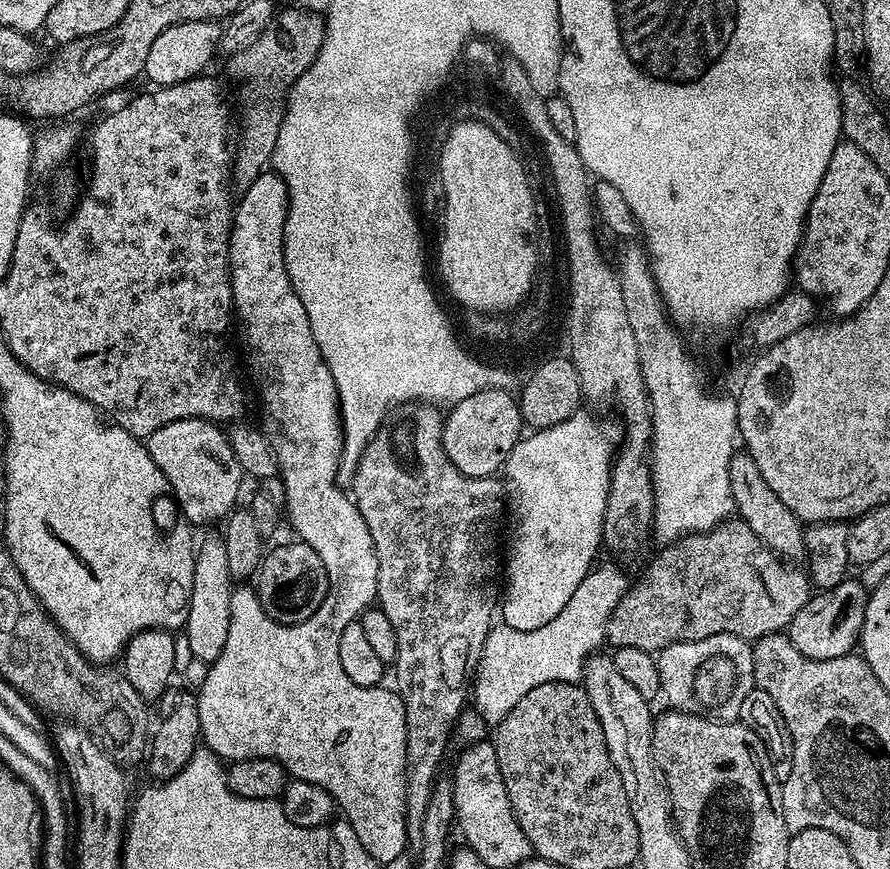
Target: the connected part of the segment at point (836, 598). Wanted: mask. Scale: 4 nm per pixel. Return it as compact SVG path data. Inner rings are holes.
M845 578L838 586L809 595L802 610L794 614L786 629L786 634L790 642L794 642L798 654L806 654L806 658L815 660L849 655L857 647L860 638L862 622L866 618L868 593L869 589L859 579Z

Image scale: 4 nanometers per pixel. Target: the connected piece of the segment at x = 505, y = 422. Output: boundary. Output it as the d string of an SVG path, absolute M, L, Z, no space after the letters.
M504 386L487 388L478 394L470 394L470 398L462 398L462 402L451 405L450 411L444 416L444 449L454 466L467 476L491 476L499 473L508 461L510 450L522 438L522 421L520 406L515 395L512 396Z

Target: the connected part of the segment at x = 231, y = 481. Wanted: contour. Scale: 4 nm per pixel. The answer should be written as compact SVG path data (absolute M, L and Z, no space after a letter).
M199 418L170 422L147 436L146 447L150 458L154 458L154 466L158 466L166 482L170 482L180 514L189 524L199 526L223 521L237 507L240 483L246 480L246 473L223 427Z

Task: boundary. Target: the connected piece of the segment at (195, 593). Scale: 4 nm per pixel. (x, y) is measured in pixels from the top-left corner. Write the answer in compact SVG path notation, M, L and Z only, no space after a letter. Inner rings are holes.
M219 539L208 540L204 545L199 545L194 562L194 582L190 590L190 606L188 607L188 620L184 623L182 635L188 639L188 648L191 659L201 660L203 664L213 664L222 654L226 646L226 633L230 630L230 598L234 581L230 574L230 562L226 559L226 546Z

